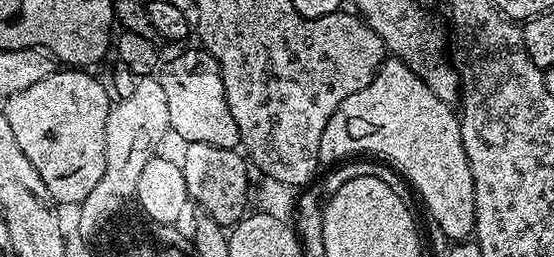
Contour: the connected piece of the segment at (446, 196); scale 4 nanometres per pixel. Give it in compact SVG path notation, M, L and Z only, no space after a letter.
M394 57L384 58L373 81L369 81L365 89L349 93L349 97L337 105L333 117L329 117L325 133L321 133L319 162L327 165L338 159L347 159L350 155L380 155L388 159L395 163L394 170L407 180L414 194L423 198L432 221L448 235L448 240L466 240L475 229L475 182L465 157L465 145L461 141L459 115L451 111L454 111L452 104L441 101L441 97L437 97L433 89L429 89L429 85L425 85L413 69L409 69L409 65Z

